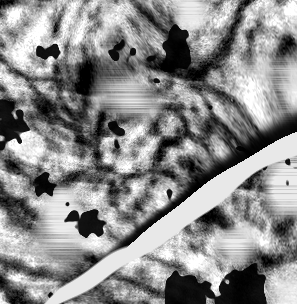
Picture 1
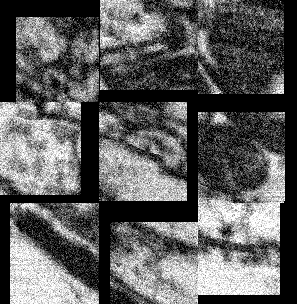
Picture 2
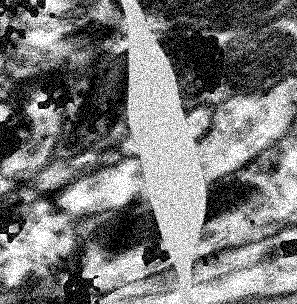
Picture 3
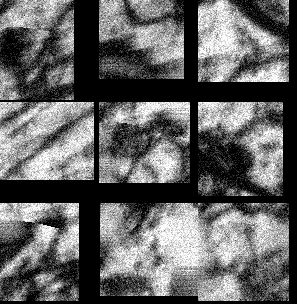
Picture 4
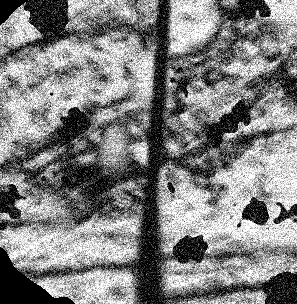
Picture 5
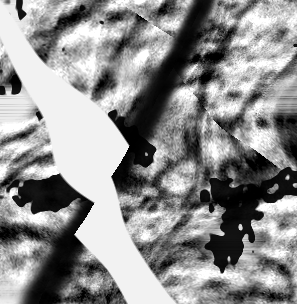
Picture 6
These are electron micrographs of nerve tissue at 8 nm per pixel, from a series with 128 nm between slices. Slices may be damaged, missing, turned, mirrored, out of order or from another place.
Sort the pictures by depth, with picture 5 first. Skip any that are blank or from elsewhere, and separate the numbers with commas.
5, 1, 6, 4, 3, 2

